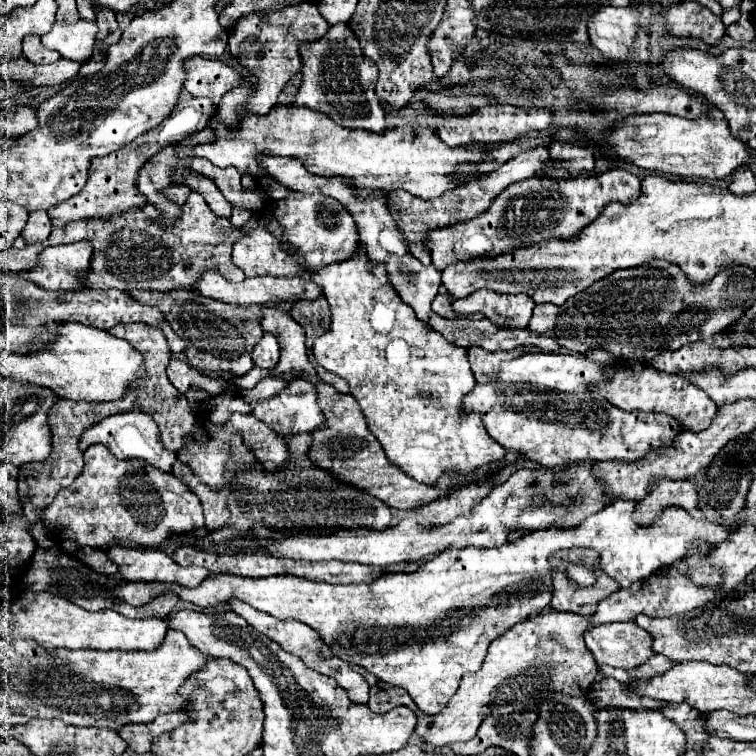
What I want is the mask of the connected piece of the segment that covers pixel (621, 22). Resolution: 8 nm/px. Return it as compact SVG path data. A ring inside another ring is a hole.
M600 8L588 20L590 42L608 58L626 60L638 28L638 14L632 8Z

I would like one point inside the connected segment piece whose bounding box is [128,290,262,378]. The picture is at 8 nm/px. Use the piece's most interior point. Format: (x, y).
(218, 336)

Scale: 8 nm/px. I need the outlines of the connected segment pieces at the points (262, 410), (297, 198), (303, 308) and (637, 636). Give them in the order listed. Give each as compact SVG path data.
M292 378L278 398L258 402L258 406L252 408L258 420L266 422L276 434L282 436L312 432L324 426L324 414L318 406L316 392L304 378Z
M290 192L286 200L274 202L272 210L264 218L278 220L280 226L284 228L284 236L288 238L288 242L300 252L298 254L284 252L280 248L280 242L270 232L266 232L264 222L258 220L256 230L252 230L252 234L244 234L244 238L234 244L234 252L232 252L234 264L242 268L246 276L270 274L270 276L292 278L310 268L320 268L320 266L328 266L334 262L342 262L344 258L350 258L356 252L358 228L354 224L354 218L338 200L330 196Z
M324 296L316 298L314 302L296 302L292 306L290 314L292 314L294 320L298 320L298 324L302 328L330 320L330 308L328 308L328 302L326 302Z
M612 622L588 628L584 632L584 642L598 666L608 664L630 670L654 654L652 636L630 622Z

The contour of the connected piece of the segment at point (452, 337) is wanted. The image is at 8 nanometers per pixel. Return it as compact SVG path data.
M436 312L430 314L430 328L440 332L448 342L464 346L464 348L472 348L472 346L480 346L486 350L514 350L518 346L526 346L526 348L540 348L544 352L560 352L560 346L548 338L548 336L538 336L538 334L530 334L530 330L526 328L498 328L496 324L492 324L490 320L468 320L468 318L456 318L456 320L446 320L442 316L438 316Z

